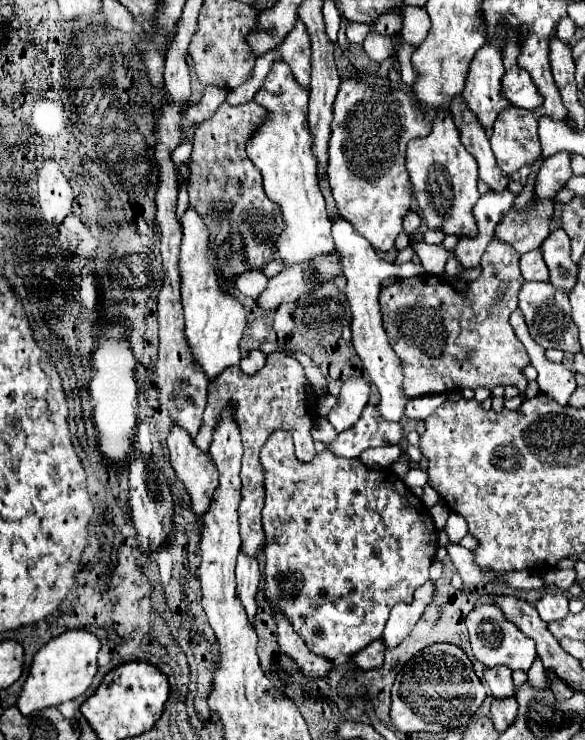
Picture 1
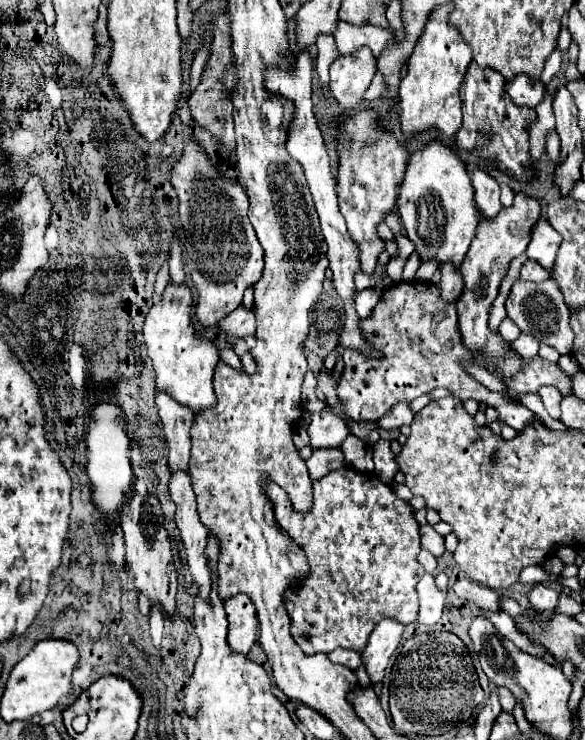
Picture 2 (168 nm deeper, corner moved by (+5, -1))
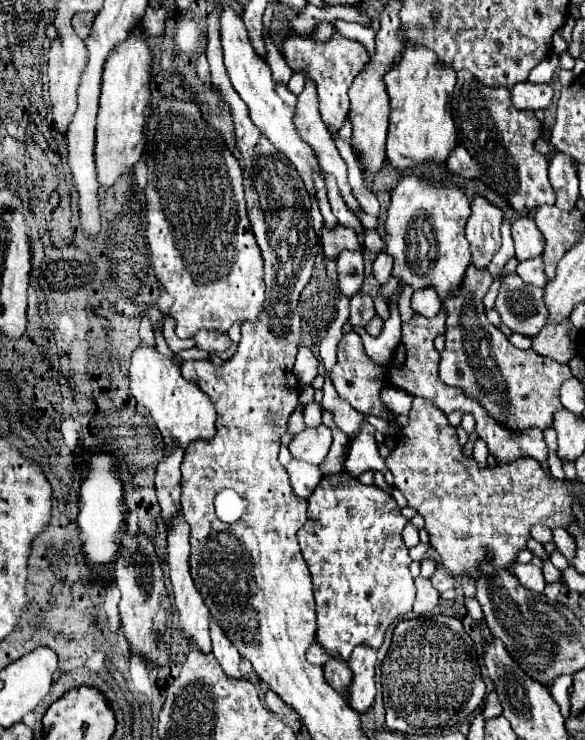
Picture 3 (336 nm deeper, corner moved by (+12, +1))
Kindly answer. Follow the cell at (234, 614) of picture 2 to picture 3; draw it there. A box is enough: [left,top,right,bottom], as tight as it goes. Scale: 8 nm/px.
[210,622,240,678]

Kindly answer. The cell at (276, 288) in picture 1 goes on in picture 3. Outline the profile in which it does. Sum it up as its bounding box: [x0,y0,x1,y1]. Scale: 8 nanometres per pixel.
[194,330,232,352]

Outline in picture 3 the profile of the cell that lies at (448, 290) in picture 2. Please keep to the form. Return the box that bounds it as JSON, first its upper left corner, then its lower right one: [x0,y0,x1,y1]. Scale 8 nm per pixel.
[412,286,442,318]

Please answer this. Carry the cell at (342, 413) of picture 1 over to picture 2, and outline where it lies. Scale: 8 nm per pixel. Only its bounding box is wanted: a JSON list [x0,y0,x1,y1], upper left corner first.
[307,408,349,450]

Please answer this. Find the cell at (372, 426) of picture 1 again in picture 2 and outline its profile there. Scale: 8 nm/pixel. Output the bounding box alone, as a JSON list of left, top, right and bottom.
[307,448,345,480]

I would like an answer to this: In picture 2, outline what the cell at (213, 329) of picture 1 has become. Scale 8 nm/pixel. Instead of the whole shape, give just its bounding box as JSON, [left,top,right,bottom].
[143,282,219,414]

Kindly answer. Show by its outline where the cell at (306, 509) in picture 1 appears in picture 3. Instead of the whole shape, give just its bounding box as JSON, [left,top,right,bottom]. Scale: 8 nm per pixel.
[298,470,416,660]

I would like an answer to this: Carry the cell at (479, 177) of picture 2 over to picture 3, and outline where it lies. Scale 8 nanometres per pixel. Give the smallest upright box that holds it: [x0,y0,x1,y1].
[466,194,502,268]

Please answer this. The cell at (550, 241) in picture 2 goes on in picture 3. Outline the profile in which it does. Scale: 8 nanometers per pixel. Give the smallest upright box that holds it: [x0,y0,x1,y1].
[512,216,546,262]

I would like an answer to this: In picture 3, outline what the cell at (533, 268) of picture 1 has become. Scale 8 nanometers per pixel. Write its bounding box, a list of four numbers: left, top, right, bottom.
[516,258,546,288]

